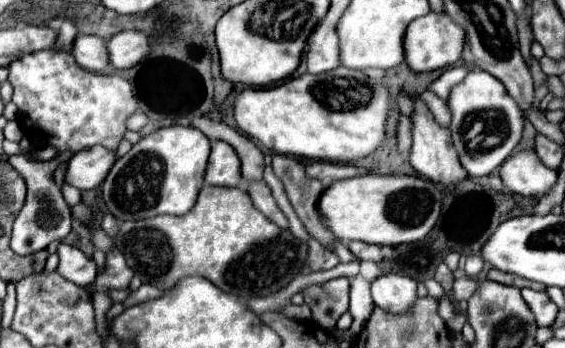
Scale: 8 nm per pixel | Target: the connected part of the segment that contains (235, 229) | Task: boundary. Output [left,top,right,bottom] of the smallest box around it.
[113,185,307,299]

